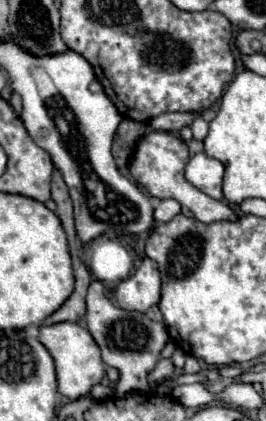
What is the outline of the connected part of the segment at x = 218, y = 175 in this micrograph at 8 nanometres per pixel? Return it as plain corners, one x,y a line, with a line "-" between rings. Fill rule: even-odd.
204,152
194,154
186,166
186,180
194,184
198,190
208,194
210,198
222,200
222,176
224,176
224,164
218,160
212,160

